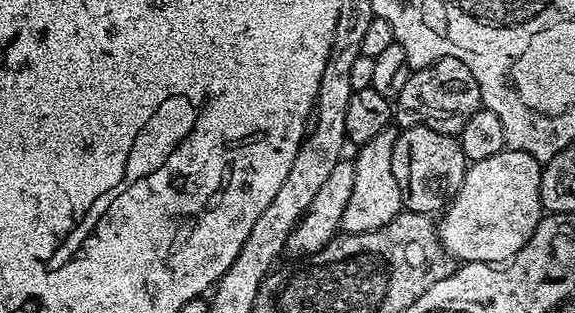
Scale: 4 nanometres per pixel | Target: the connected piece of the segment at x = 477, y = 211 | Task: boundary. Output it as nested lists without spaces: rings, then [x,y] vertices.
[[[500,151],[495,157],[483,157],[479,163],[470,162],[465,169],[463,185],[459,185],[448,207],[444,208],[439,219],[441,243],[445,251],[461,263],[499,263],[513,258],[527,245],[527,241],[541,224],[543,208],[541,205],[541,172],[543,164],[531,153],[522,151]]]

